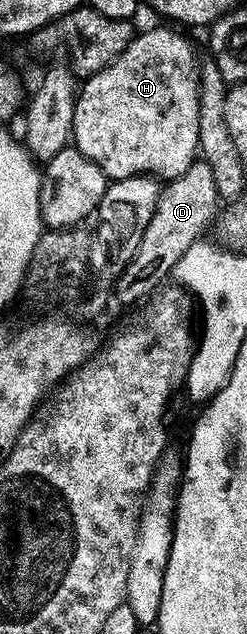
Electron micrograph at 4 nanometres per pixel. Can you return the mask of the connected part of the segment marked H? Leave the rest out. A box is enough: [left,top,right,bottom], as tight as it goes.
[71,25,200,180]

